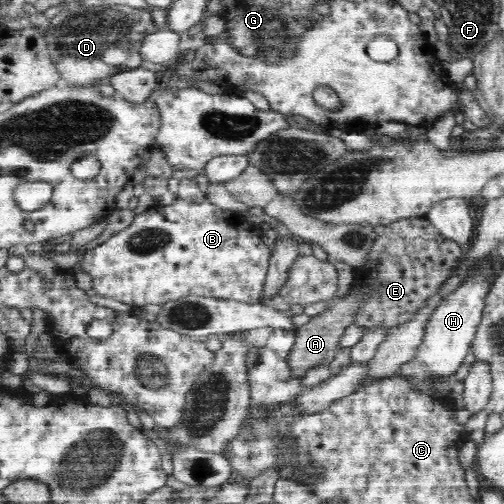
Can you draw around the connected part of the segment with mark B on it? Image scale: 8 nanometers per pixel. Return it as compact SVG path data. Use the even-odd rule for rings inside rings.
M177 198L170 205L155 204L136 215L128 227L86 251L81 268L82 272L92 276L91 290L94 294L119 300L134 308L147 304L163 305L188 296L254 304L260 301L272 254L270 248L261 241L264 229L265 226L252 225L241 213L223 210L207 198L200 203L189 203Z

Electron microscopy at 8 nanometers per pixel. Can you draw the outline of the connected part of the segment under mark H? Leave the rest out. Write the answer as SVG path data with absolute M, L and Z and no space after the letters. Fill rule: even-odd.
M480 264L478 270L468 278L462 279L460 286L452 290L452 294L446 294L446 298L434 308L432 319L425 326L425 336L421 346L417 348L417 354L411 362L402 365L402 374L410 378L410 386L417 393L422 392L424 378L428 376L452 376L466 358L466 352L472 345L477 332L478 323L481 322L485 305L485 298L489 293L492 282L492 264Z

